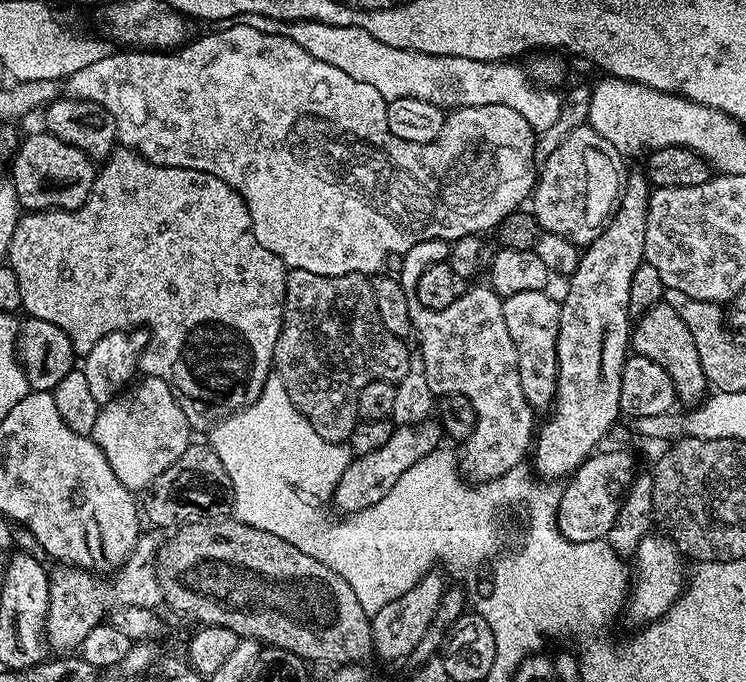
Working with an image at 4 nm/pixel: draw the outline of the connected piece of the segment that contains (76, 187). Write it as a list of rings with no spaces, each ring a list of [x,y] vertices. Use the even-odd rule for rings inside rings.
[[[47,130],[19,141],[10,161],[10,179],[20,199],[21,209],[28,212],[49,212],[52,208],[81,208],[96,181],[97,165],[82,150],[62,142]]]

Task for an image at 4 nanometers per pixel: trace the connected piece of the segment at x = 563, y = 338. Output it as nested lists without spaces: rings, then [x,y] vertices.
[[[636,170],[632,177],[627,177],[626,187],[621,191],[618,207],[613,211],[609,221],[604,225],[604,229],[594,238],[594,242],[587,245],[580,253],[578,266],[567,277],[568,293],[560,300],[560,321],[558,322],[558,350],[556,358],[558,364],[558,374],[556,375],[556,398],[554,410],[547,413],[548,421],[544,425],[539,425],[538,431],[534,436],[534,456],[536,452],[536,464],[541,468],[543,475],[548,478],[567,478],[576,471],[576,468],[583,460],[588,459],[601,447],[600,439],[611,430],[616,424],[616,419],[621,419],[620,395],[622,394],[622,366],[630,355],[630,317],[628,307],[630,306],[630,282],[634,279],[634,270],[638,270],[640,264],[645,263],[644,247],[646,246],[646,218],[648,217],[648,197],[650,195],[650,185],[648,179],[644,177],[643,171]]]

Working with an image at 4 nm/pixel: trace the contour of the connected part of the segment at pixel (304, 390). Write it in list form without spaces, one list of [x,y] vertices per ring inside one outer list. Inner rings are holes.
[[[291,269],[285,275],[284,325],[276,343],[275,375],[282,378],[286,394],[292,396],[294,406],[318,430],[322,438],[331,444],[344,444],[358,422],[356,395],[375,380],[398,381],[414,358],[401,337],[390,334],[378,318],[378,306],[374,302],[372,281],[365,273],[323,276],[310,274],[310,270]]]

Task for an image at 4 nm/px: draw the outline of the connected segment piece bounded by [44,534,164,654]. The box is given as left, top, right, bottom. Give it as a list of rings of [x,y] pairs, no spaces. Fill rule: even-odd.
[[[147,534],[141,535],[136,543],[135,551],[132,552],[127,561],[120,565],[114,578],[113,584],[107,584],[107,579],[85,571],[83,568],[73,566],[56,566],[50,572],[48,586],[50,588],[50,602],[48,613],[44,623],[44,635],[46,644],[53,653],[68,654],[71,650],[79,649],[86,634],[94,630],[102,621],[117,608],[151,608],[153,610],[161,607],[164,595],[160,589],[160,579],[156,576],[156,554],[158,551],[158,540]]]

